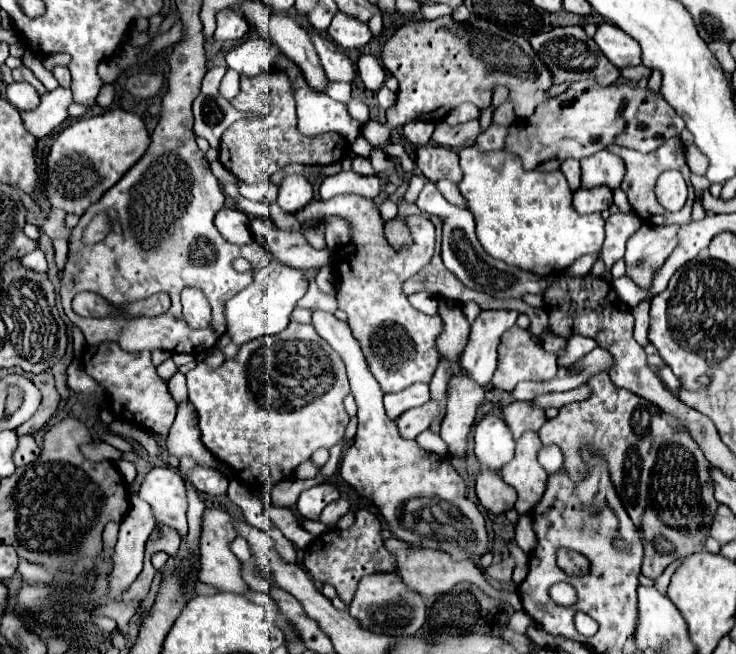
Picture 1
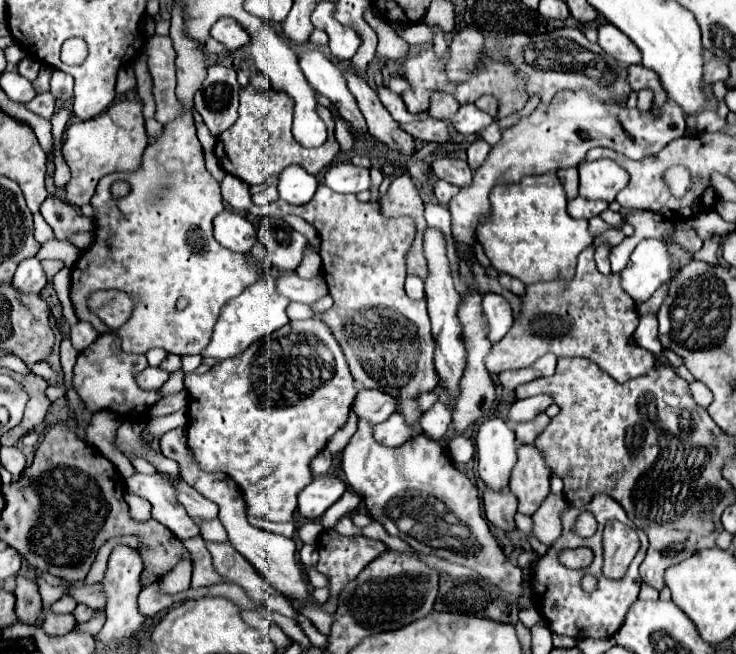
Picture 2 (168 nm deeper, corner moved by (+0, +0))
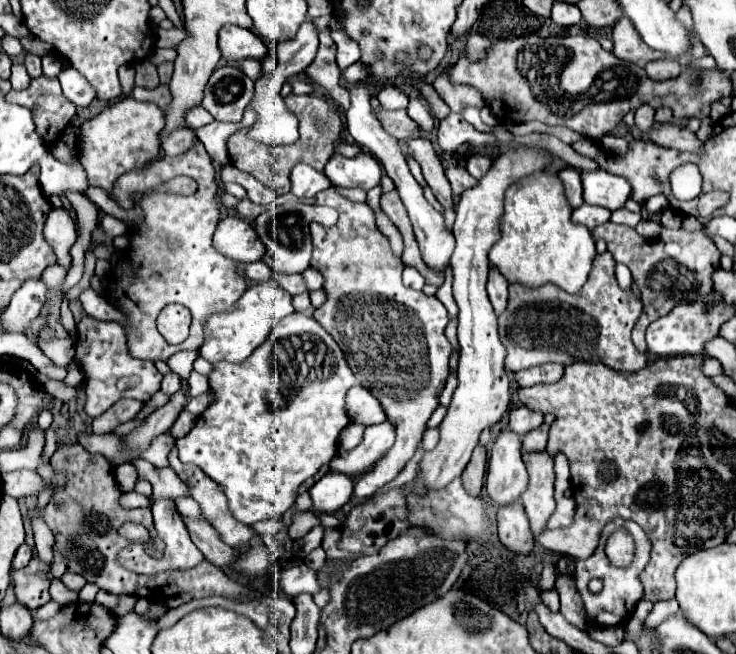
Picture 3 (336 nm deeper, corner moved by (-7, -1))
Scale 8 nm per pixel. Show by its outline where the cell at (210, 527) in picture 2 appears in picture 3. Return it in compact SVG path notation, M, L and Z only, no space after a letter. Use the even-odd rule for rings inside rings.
M180 497L174 501L176 503L176 509L180 515L186 515L186 517L194 517L194 519L202 519L202 513L198 509L198 503L192 499L192 497Z

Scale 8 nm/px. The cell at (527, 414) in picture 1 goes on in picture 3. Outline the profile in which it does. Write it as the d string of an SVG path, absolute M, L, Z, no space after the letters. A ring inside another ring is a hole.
M540 425L538 429L530 431L524 435L524 451L542 451L546 447L546 441L548 441L548 425Z

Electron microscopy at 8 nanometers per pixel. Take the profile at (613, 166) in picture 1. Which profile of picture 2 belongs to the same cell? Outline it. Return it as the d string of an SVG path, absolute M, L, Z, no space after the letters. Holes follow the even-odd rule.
M595 160L579 164L579 196L587 200L613 202L629 182L627 172L613 160Z

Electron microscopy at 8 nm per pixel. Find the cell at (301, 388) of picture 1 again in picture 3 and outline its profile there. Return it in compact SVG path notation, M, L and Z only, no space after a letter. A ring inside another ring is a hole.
M292 313L288 317L284 317L270 333L270 337L242 363L218 363L212 367L210 371L210 381L212 381L212 397L214 401L210 403L210 407L198 417L196 425L192 427L192 431L182 437L176 439L176 447L180 451L180 459L184 463L192 463L198 465L208 477L212 477L216 483L220 483L224 487L224 493L228 497L228 505L230 511L234 513L234 517L238 521L242 521L244 525L254 525L258 521L266 521L266 519L276 519L282 517L298 499L298 487L312 475L316 475L316 471L330 463L330 459L336 455L338 451L338 435L340 431L350 423L350 419L346 417L346 393L350 387L356 385L356 377L352 373L352 369L348 367L342 349L338 347L338 343L330 337L330 333L326 333L326 329L322 329L322 325L318 325L318 321L314 321L314 317L308 317L304 313Z

